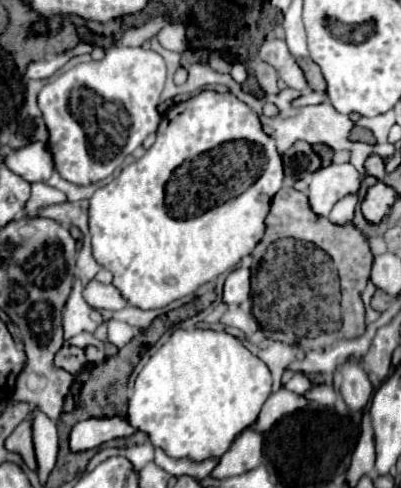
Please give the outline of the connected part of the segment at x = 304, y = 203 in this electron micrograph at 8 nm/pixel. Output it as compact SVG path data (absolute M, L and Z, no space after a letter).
M283 187L273 197L271 211L269 211L265 223L267 223L265 237L255 247L253 257L259 261L261 255L265 253L265 249L271 245L271 241L281 239L281 237L293 237L293 239L311 241L311 243L319 245L325 253L331 255L331 259L335 261L335 267L339 269L341 291L343 291L343 299L341 299L341 307L343 307L343 339L353 339L353 337L363 335L365 333L365 307L363 307L363 301L361 301L361 291L365 289L365 285L369 281L371 263L373 263L373 255L369 251L369 243L367 243L365 235L353 223L333 225L325 217L315 215L311 211L311 207L309 207L307 195L297 191L297 189L293 189L293 187Z

